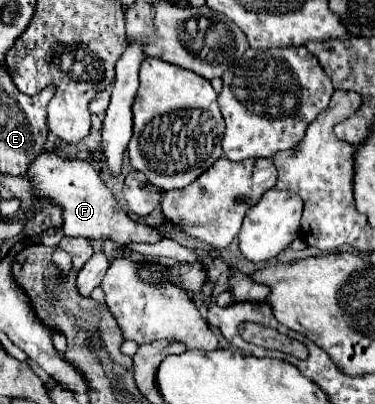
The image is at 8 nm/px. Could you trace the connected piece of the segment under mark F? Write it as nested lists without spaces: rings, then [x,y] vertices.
[[[45,151],[31,163],[27,177],[35,183],[35,191],[41,199],[63,207],[63,231],[69,237],[91,240],[100,240],[103,237],[119,243],[121,247],[127,247],[129,243],[157,243],[163,239],[163,235],[155,227],[143,221],[135,221],[125,213],[121,203],[105,187],[97,171],[87,161],[63,159],[53,151]]]

